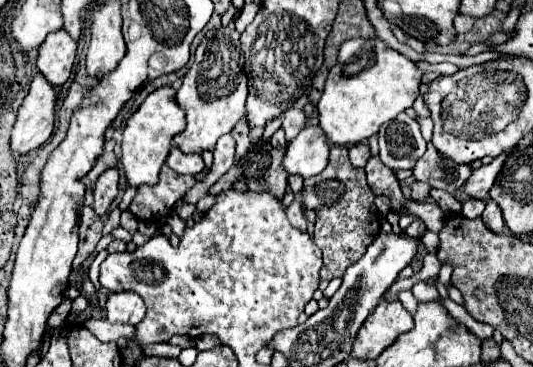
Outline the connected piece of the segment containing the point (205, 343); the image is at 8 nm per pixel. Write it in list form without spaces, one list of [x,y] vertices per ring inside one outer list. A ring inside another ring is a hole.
[[[208,334],[197,338],[195,343],[198,351],[209,350],[219,345],[221,345],[220,341],[215,336]]]

